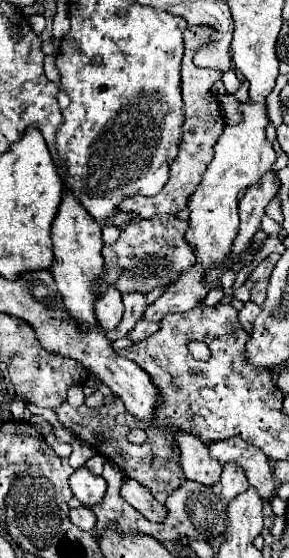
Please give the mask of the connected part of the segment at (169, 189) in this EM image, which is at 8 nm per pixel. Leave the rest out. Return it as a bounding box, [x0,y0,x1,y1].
[118,27,224,219]

